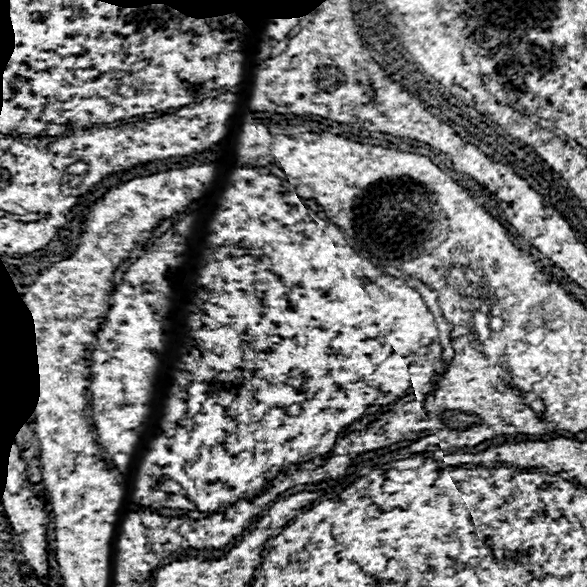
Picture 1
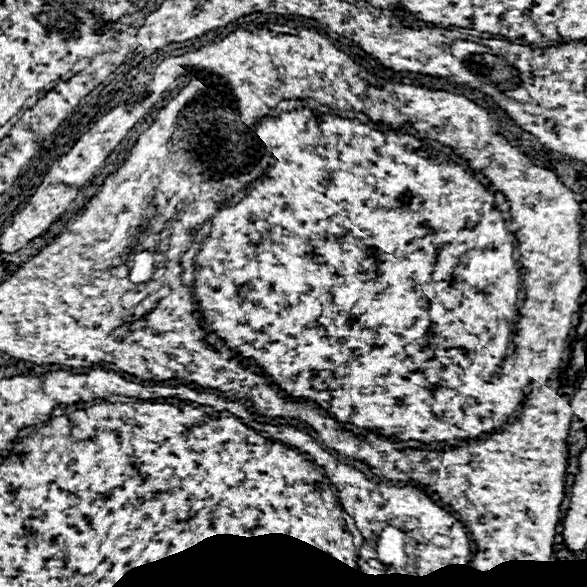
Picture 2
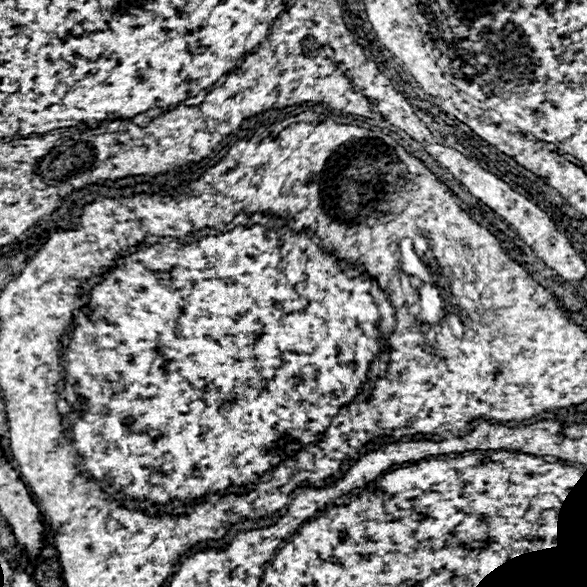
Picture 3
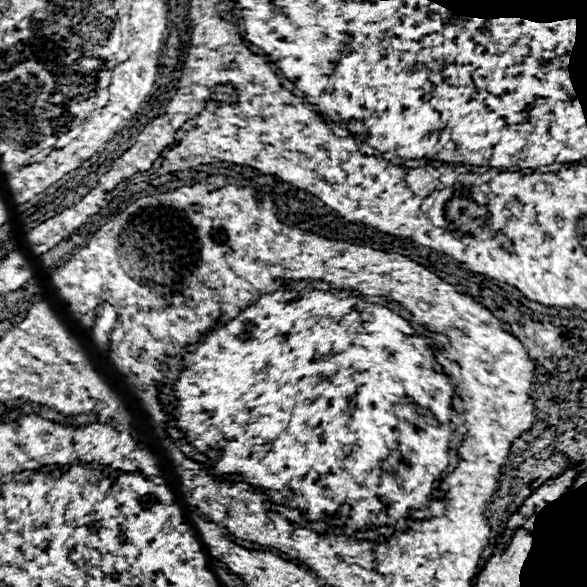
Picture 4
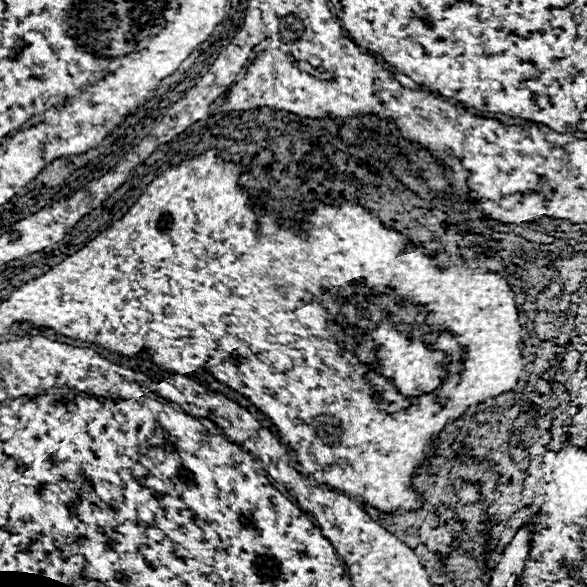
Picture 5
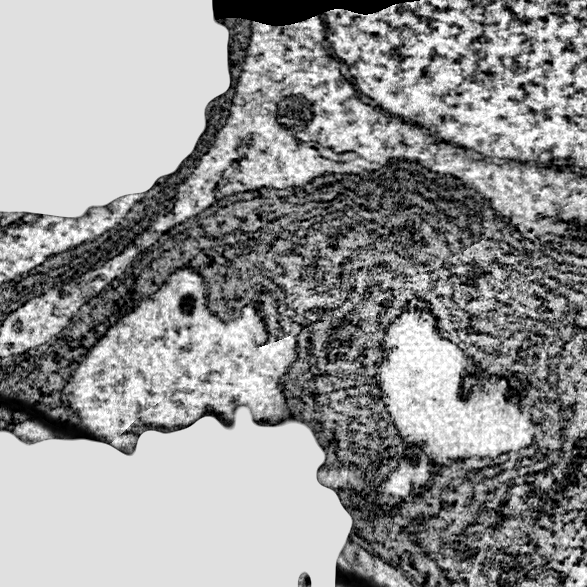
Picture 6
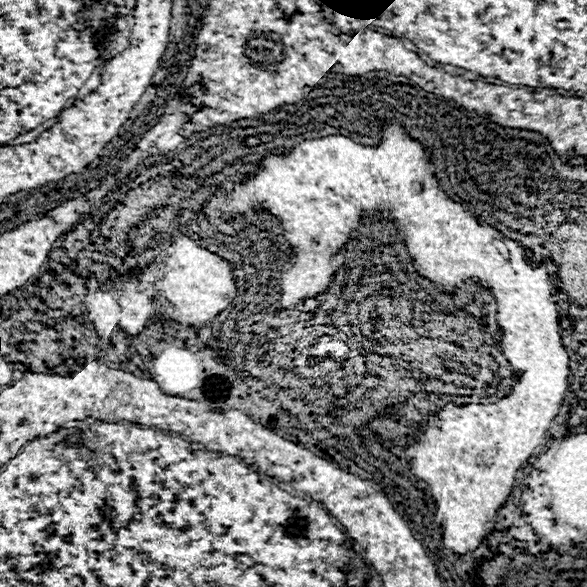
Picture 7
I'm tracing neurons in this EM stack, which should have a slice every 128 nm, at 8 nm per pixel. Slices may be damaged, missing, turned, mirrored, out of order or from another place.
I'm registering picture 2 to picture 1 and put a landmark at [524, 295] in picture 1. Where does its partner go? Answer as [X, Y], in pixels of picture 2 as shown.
[83, 244]

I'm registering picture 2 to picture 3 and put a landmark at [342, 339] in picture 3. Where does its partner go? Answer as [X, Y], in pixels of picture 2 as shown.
[253, 280]

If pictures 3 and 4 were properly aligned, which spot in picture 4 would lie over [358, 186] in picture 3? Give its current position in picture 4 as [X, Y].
[166, 252]

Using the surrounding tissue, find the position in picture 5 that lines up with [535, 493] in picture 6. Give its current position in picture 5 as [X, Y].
[498, 421]

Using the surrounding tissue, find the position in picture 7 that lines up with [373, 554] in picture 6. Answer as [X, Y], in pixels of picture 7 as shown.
[348, 473]

